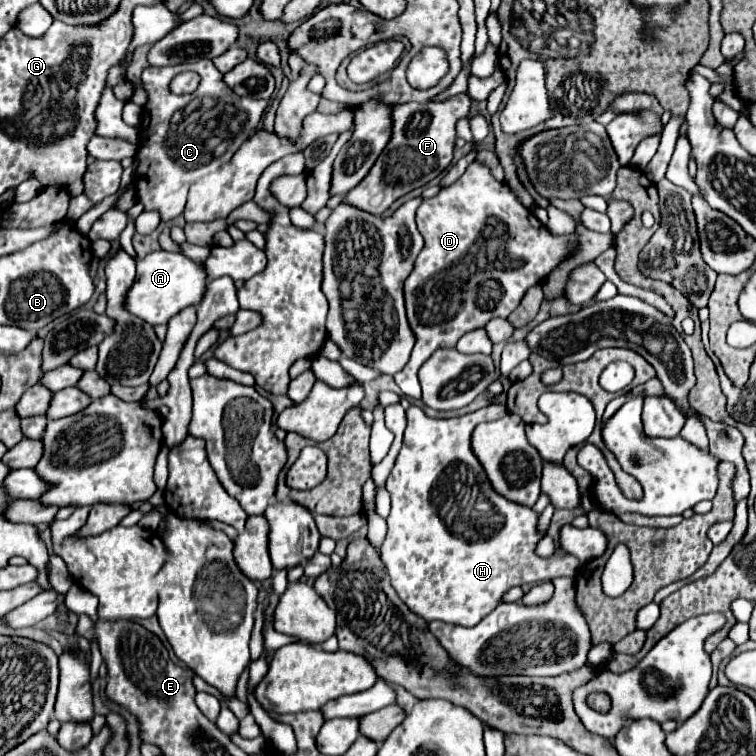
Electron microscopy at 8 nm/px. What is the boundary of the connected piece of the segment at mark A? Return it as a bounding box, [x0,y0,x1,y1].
[126,250,208,324]

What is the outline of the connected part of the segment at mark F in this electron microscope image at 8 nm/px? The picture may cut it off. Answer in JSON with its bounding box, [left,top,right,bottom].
[346,94,470,216]

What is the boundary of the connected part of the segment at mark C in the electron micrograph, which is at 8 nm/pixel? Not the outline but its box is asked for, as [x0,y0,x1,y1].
[134,58,268,222]

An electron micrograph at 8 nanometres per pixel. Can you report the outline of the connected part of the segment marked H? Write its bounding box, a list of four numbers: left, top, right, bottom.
[380,404,580,626]

